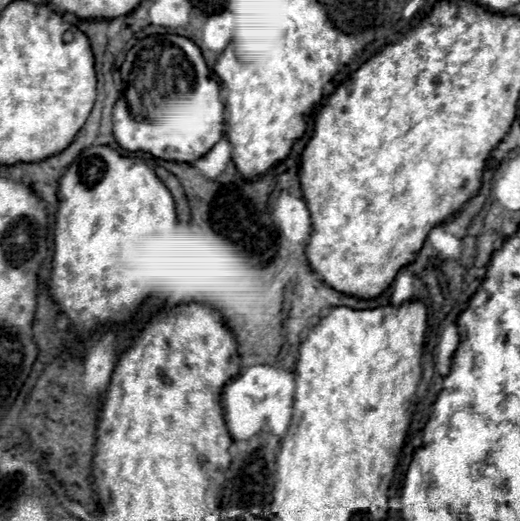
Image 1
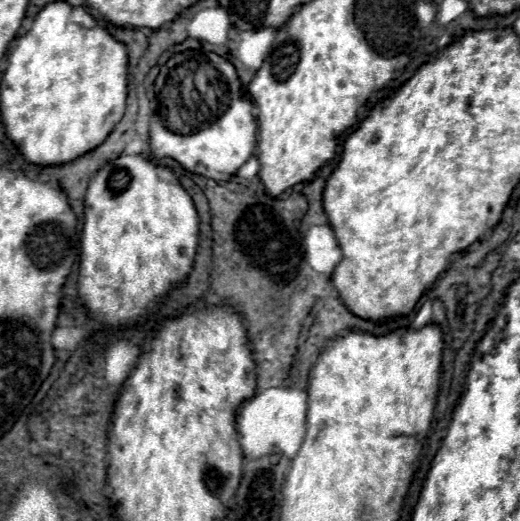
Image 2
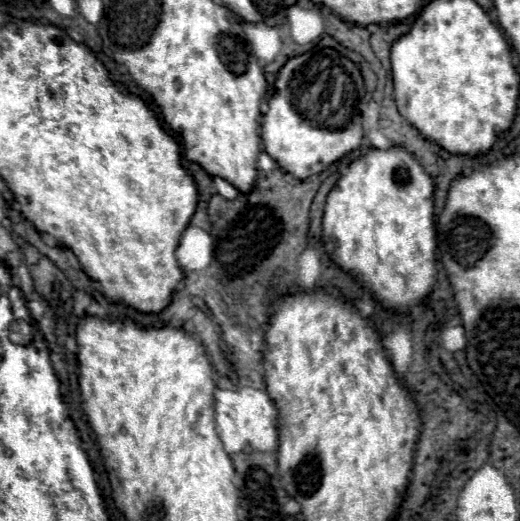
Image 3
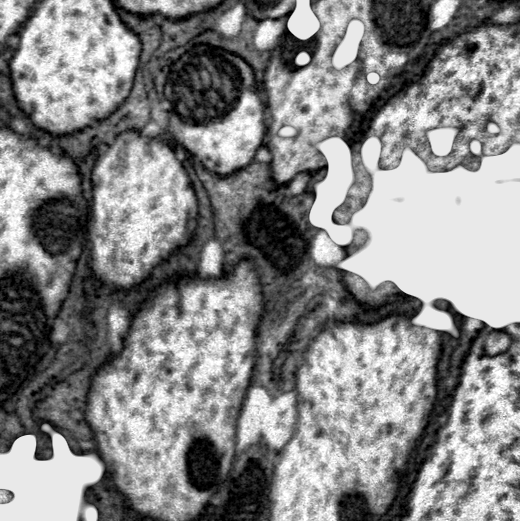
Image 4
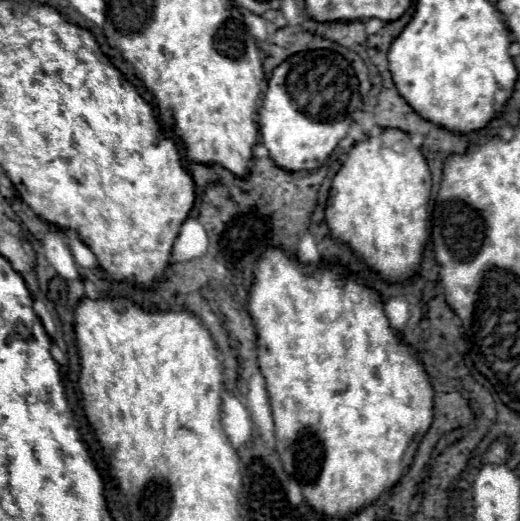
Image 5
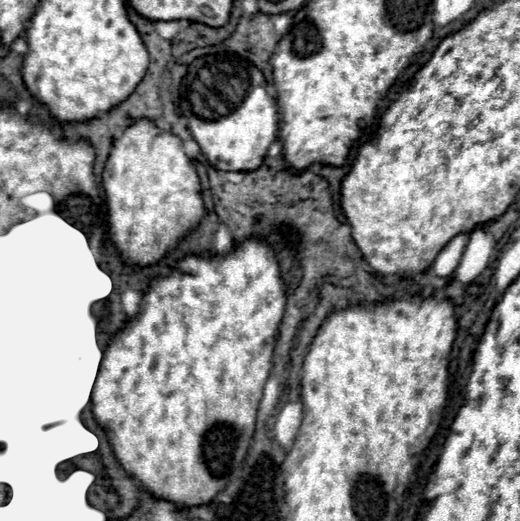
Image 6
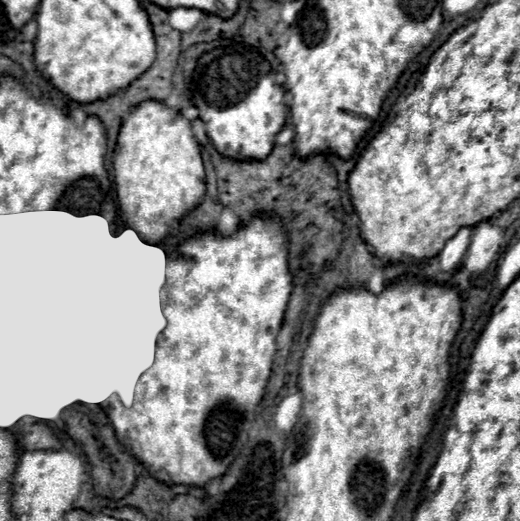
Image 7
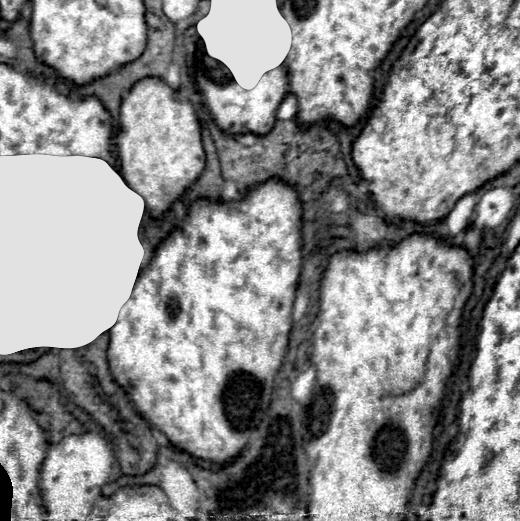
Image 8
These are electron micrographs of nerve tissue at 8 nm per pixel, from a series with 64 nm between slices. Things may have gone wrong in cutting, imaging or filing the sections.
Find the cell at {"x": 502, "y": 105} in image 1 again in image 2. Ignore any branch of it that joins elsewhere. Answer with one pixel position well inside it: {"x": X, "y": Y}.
{"x": 428, "y": 174}

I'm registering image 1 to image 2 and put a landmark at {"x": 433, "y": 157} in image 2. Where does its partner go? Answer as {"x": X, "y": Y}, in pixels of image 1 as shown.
{"x": 404, "y": 125}

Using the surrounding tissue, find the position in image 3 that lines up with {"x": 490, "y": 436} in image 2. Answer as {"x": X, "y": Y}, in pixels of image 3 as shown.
{"x": 29, "y": 436}

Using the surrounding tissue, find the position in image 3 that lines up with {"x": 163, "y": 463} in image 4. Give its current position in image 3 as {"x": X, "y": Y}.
{"x": 348, "y": 468}

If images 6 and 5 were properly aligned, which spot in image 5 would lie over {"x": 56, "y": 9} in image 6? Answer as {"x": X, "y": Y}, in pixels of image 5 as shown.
{"x": 480, "y": 9}

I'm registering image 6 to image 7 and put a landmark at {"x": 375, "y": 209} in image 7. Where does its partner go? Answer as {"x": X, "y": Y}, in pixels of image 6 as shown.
{"x": 370, "y": 213}

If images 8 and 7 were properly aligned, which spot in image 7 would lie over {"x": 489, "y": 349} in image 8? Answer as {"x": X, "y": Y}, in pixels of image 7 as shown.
{"x": 474, "y": 383}

